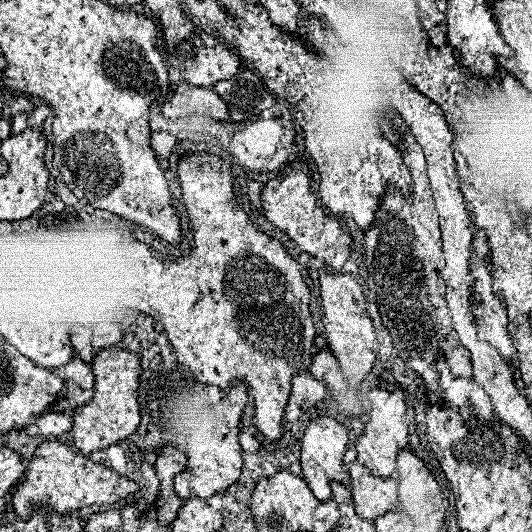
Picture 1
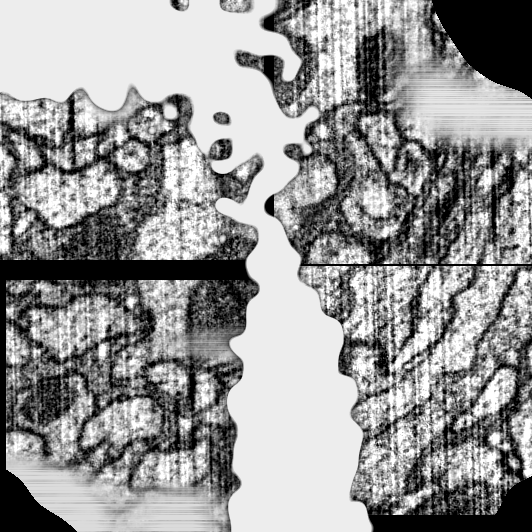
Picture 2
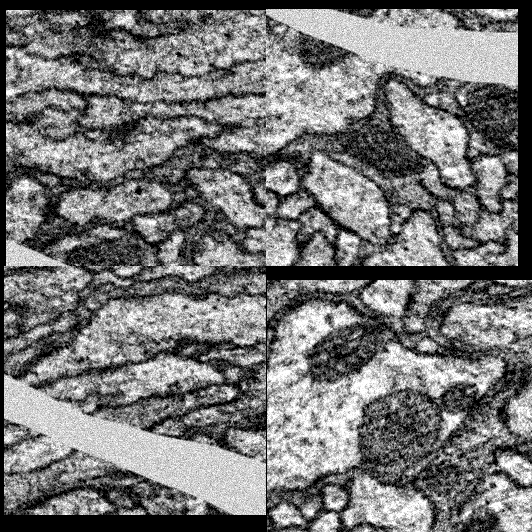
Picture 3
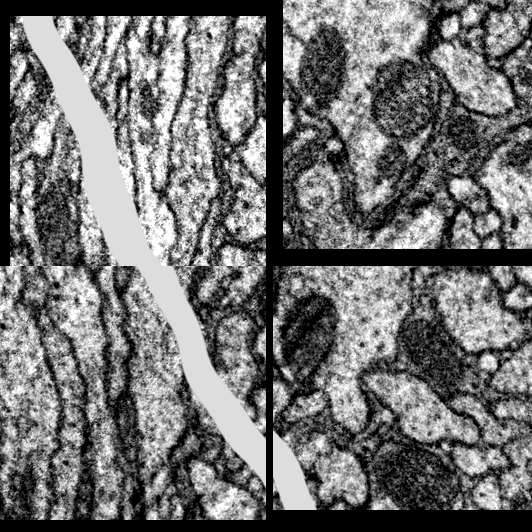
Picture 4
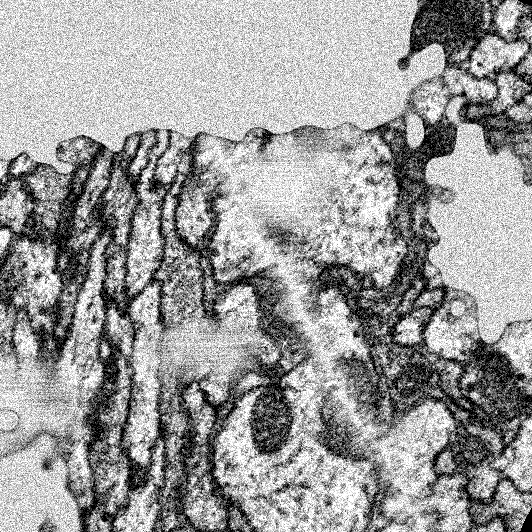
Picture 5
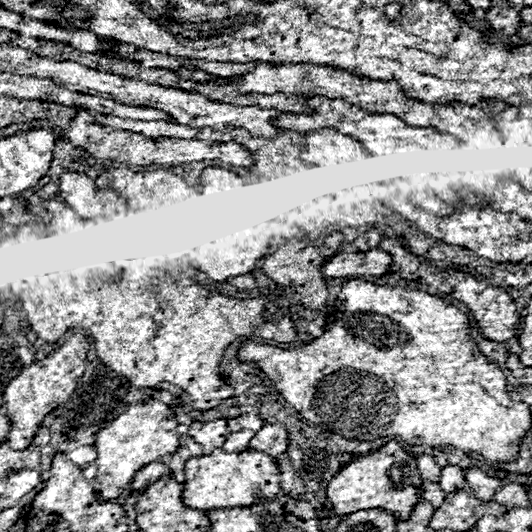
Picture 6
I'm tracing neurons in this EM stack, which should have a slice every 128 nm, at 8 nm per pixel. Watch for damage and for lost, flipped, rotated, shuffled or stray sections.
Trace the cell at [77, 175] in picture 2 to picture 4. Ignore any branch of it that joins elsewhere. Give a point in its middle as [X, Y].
[470, 308]

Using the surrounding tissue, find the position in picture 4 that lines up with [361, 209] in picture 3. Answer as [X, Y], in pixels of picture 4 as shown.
[490, 314]

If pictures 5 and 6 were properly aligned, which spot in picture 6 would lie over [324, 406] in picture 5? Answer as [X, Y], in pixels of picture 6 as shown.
[362, 375]

